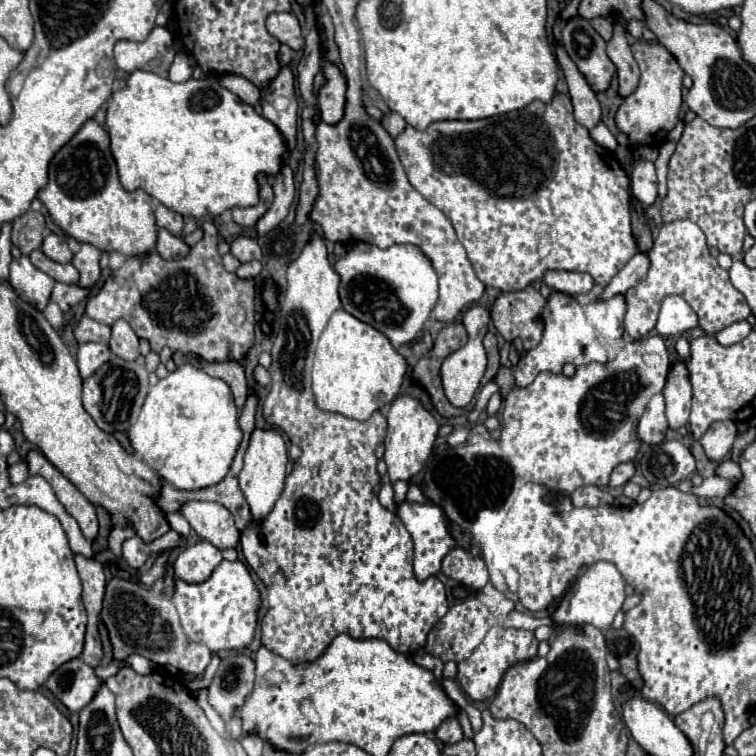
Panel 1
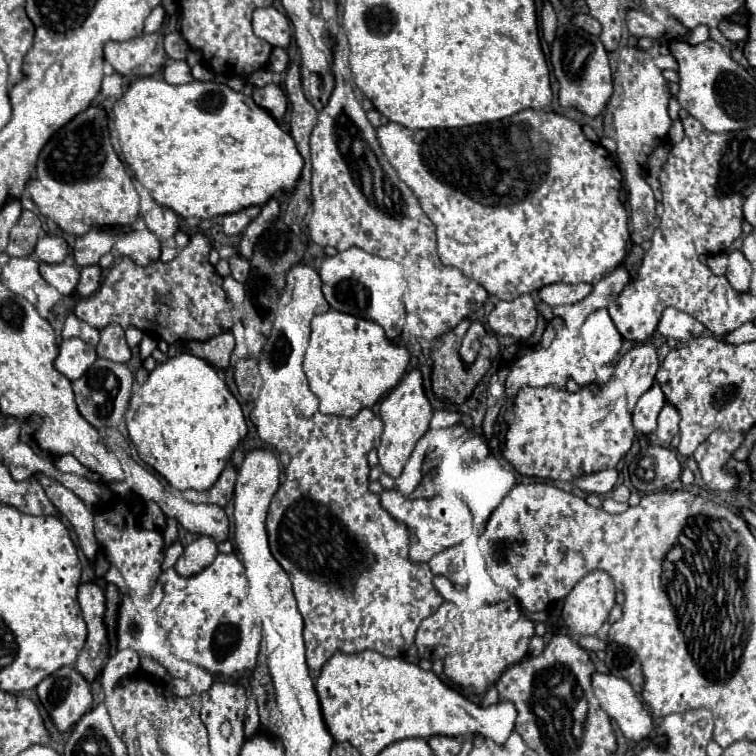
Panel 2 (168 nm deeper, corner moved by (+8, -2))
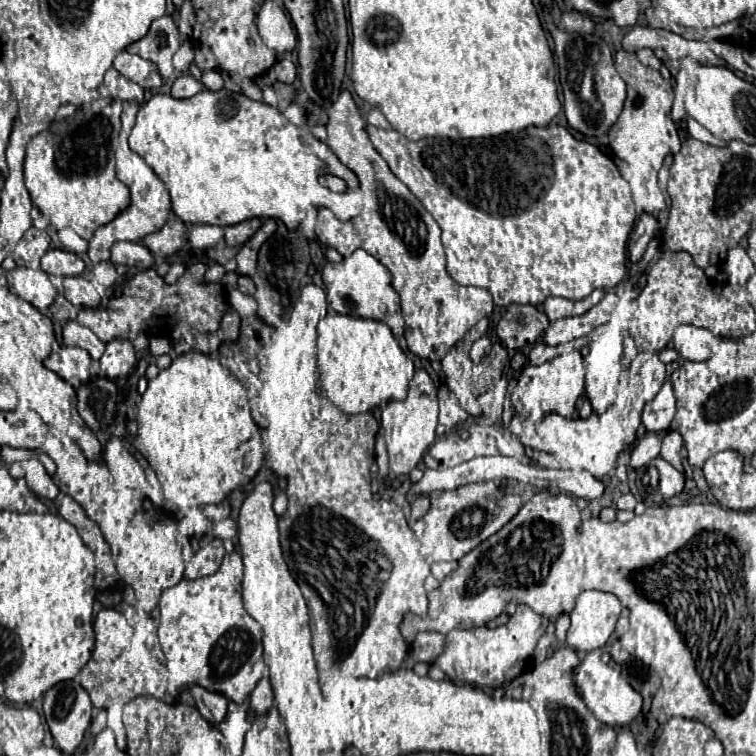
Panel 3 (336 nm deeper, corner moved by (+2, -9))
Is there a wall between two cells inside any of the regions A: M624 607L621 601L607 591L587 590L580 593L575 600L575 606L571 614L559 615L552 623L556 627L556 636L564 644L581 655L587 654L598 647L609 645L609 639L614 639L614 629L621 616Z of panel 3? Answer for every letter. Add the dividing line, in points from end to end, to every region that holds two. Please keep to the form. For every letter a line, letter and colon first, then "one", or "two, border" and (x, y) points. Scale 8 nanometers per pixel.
A: two, border (569, 615), (570, 625), (565, 634), (564, 644)

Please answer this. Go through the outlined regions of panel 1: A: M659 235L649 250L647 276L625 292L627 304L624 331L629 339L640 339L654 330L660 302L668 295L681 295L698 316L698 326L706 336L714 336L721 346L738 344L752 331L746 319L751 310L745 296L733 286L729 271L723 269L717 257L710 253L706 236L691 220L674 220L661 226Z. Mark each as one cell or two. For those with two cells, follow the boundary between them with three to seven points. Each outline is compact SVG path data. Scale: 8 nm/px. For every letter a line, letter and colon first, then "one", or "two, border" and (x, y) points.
A: two, border (745, 320), (741, 319), (725, 325), (713, 334)

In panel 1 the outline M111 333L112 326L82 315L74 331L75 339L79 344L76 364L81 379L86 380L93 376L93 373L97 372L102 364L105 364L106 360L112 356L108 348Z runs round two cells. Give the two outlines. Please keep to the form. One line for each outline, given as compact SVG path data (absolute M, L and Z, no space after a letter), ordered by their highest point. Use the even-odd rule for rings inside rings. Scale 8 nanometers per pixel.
M84 314L74 331L75 339L77 339L79 345L87 344L87 342L109 345L111 333L112 326L97 322L97 320L93 320L93 318L89 318L89 316Z
M87 342L87 344L80 344L77 349L76 364L79 368L81 379L86 380L93 376L105 364L106 360L112 356L108 345L100 344L98 342Z

